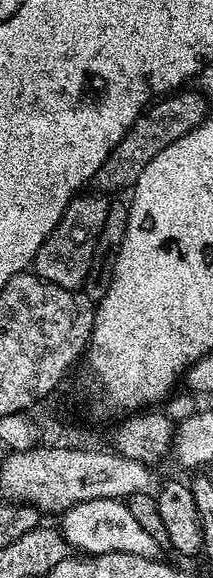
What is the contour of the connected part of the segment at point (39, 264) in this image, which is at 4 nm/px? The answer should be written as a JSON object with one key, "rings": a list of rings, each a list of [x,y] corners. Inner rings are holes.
{"rings":[[[77,194],[69,202],[61,222],[41,242],[41,250],[37,250],[33,261],[33,271],[45,282],[53,282],[62,288],[82,289],[85,282],[85,274],[89,274],[91,263],[95,261],[95,247],[97,238],[101,234],[101,226],[105,226],[105,214],[109,207],[109,200],[106,195]]]}

